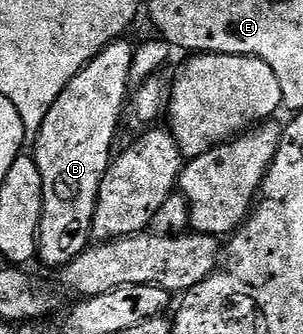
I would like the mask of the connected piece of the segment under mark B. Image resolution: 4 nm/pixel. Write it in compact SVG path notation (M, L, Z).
M119 40L105 46L93 60L80 68L80 72L76 72L76 76L72 76L72 80L68 80L68 88L64 88L64 92L60 92L60 96L56 96L56 104L52 104L52 108L48 108L48 116L44 116L44 124L40 128L38 137L33 139L32 146L34 146L34 151L32 151L32 157L36 168L40 168L40 180L42 181L42 215L40 216L40 228L38 229L38 253L36 258L39 263L42 261L46 266L64 267L73 258L83 254L86 251L86 247L91 245L92 235L90 229L92 228L92 220L96 212L96 200L100 192L100 184L108 172L112 155L116 150L116 145L114 146L114 133L118 130L118 121L122 118L122 110L124 114L124 109L127 107L128 91L131 89L130 73L132 72L132 60L134 59L136 46L135 43L132 44L126 41Z

